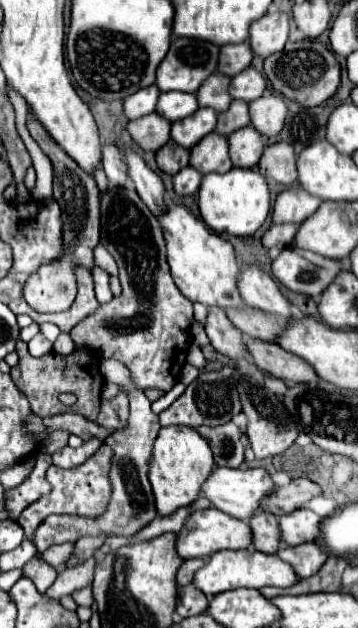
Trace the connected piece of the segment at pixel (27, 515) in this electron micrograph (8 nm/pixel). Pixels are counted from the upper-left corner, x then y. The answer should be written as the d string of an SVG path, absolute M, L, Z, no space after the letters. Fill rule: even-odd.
M103 445L89 461L73 469L61 469L52 465L46 472L46 479L52 486L51 493L29 505L19 517L19 525L25 529L25 535L33 535L39 523L53 513L69 513L69 515L73 513L85 517L101 515L101 511L105 511L105 503L109 501L109 491L111 491L109 459L111 459L111 451L109 447Z

